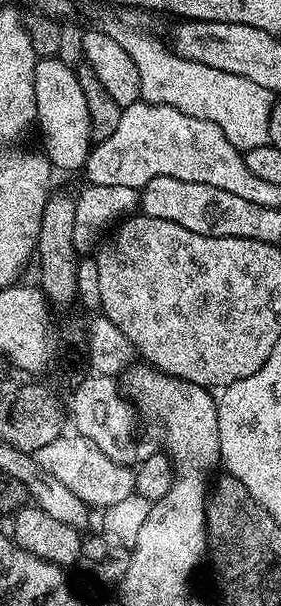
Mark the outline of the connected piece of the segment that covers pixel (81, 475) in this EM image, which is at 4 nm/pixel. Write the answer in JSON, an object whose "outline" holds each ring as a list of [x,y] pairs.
{"outline":[[[63,434],[55,438],[55,442],[43,446],[43,450],[32,453],[35,462],[59,478],[90,509],[104,510],[115,506],[115,502],[123,502],[123,498],[134,495],[135,472],[130,465],[107,458],[107,454],[103,454],[103,450],[99,450],[99,446],[95,446],[87,438],[69,435]]]}

